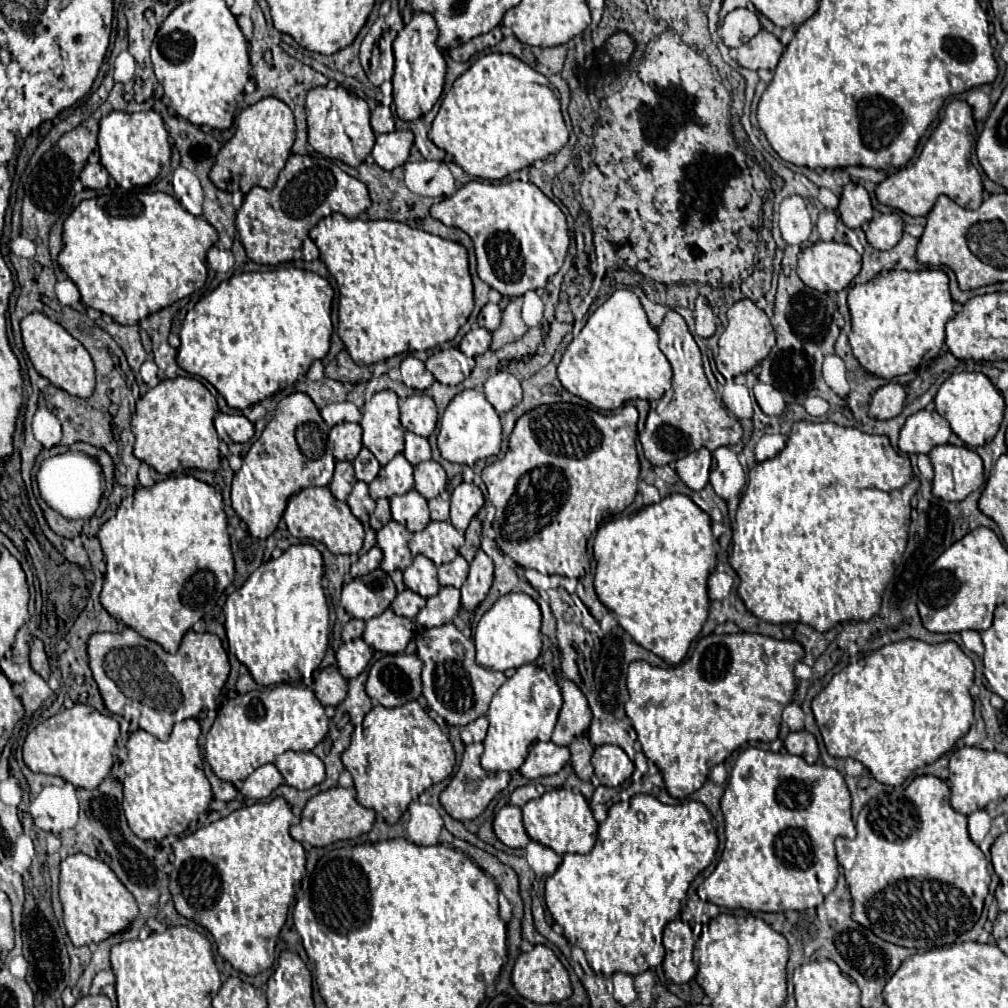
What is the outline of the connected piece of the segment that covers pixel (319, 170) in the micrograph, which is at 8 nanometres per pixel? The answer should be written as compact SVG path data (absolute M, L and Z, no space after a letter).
M291 154L279 174L275 188L263 190L255 186L237 212L235 226L247 256L257 264L277 266L297 260L317 260L317 246L309 240L309 230L325 216L339 212L347 220L359 218L371 206L367 188L357 178L345 174L329 158Z

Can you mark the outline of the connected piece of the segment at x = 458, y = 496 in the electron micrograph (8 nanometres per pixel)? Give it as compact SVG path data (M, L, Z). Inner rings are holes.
M461 482L451 494L451 524L459 530L465 530L481 506L483 506L481 490L475 484Z

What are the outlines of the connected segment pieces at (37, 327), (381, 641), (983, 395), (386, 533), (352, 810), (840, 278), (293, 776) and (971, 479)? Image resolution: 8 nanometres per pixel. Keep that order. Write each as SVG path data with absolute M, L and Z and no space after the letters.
M31 312L21 320L21 334L23 334L23 344L29 354L29 360L43 378L47 378L55 388L69 392L71 396L89 398L93 394L95 390L93 360L89 352L83 348L83 344L75 340L61 324L51 322L41 312Z
M385 610L381 616L365 622L363 640L379 652L401 654L413 638L415 624L409 618L397 616L393 610Z
M959 372L949 376L935 396L935 406L941 410L943 418L949 422L951 430L967 444L967 446L985 446L989 444L1003 420L1003 396L1001 392L991 384L991 380L981 372Z
M395 520L385 524L377 532L377 546L383 552L383 560L381 560L383 572L391 574L393 570L405 570L411 564L413 556L407 546L409 540L411 540L411 532L407 532L407 528L397 524Z
M331 788L313 796L303 808L300 823L290 828L290 835L299 842L308 842L313 847L324 847L337 840L351 840L371 830L375 822L375 812L361 806L355 800L355 788Z
M815 242L799 254L799 278L819 292L841 292L861 270L861 256L849 244Z
M283 752L275 760L275 766L285 784L297 790L309 790L325 780L323 762L313 752Z
M935 446L929 452L935 468L933 496L949 502L961 502L985 484L983 462L979 454L965 446Z

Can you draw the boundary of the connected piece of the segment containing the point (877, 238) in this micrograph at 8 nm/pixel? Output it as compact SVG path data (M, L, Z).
M895 212L875 216L865 228L867 242L877 250L893 248L901 240L901 234L903 234L903 220Z

